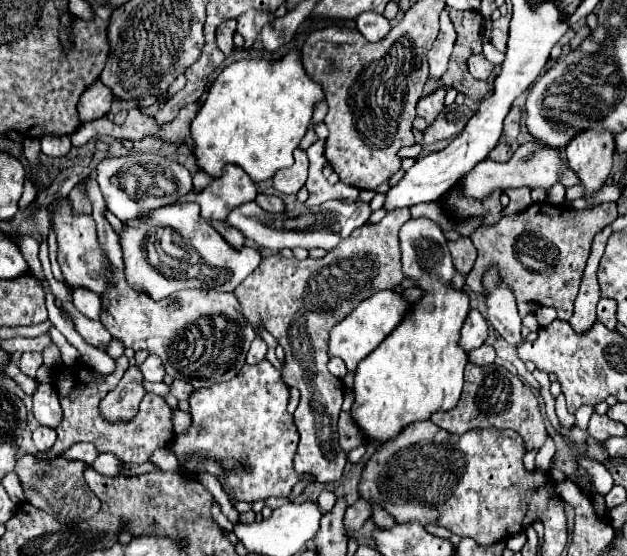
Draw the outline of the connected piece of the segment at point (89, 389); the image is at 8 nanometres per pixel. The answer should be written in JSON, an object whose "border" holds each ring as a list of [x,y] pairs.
{"border":[[[123,355],[123,357],[117,359],[117,371],[113,375],[105,375],[103,381],[93,379],[91,377],[93,373],[87,367],[83,367],[83,365],[63,369],[59,375],[55,375],[55,381],[53,383],[55,383],[55,389],[59,393],[59,401],[61,401],[61,409],[63,409],[63,419],[55,427],[57,441],[55,441],[53,449],[47,453],[49,457],[57,457],[61,451],[69,449],[73,443],[87,441],[87,443],[93,443],[95,445],[97,455],[111,453],[119,461],[147,463],[155,449],[161,449],[161,447],[167,447],[169,445],[169,441],[173,437],[171,407],[159,395],[147,393],[143,397],[143,401],[141,401],[141,409],[139,409],[137,417],[133,421],[129,421],[129,423],[109,425],[107,421],[101,421],[99,401],[105,397],[105,393],[109,393],[111,389],[115,389],[117,381],[123,377],[123,373],[125,373],[127,367],[129,367],[129,363],[127,363],[127,357]]]}

